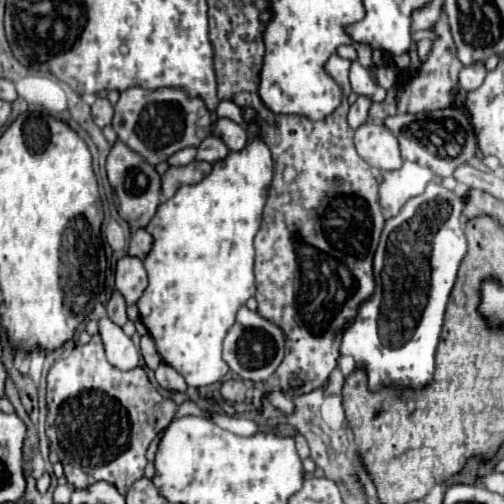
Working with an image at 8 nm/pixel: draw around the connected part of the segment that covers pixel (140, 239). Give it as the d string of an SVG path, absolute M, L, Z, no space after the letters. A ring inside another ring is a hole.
M139 228L139 230L135 230L135 232L131 234L129 254L131 254L131 256L137 256L137 258L145 258L145 256L149 254L151 246L153 246L153 238L151 238L151 234L149 234L147 230Z

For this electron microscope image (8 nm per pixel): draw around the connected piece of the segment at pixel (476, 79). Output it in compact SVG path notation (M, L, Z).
M475 62L471 66L463 66L463 70L459 72L459 86L469 92L469 90L477 90L485 78L487 70L483 62Z

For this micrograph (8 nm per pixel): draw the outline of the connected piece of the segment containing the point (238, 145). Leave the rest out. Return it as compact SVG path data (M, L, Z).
M217 118L215 122L215 134L227 144L229 150L239 152L247 144L247 132L241 124L229 120L229 118Z

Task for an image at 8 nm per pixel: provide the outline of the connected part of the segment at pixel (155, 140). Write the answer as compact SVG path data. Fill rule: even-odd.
M139 86L127 88L121 92L119 102L115 104L115 116L111 122L119 140L131 146L131 150L143 154L147 162L159 164L183 148L197 148L203 138L211 134L211 114L199 96L189 96L181 88L157 88L145 90ZM201 124L201 140L199 140Z

